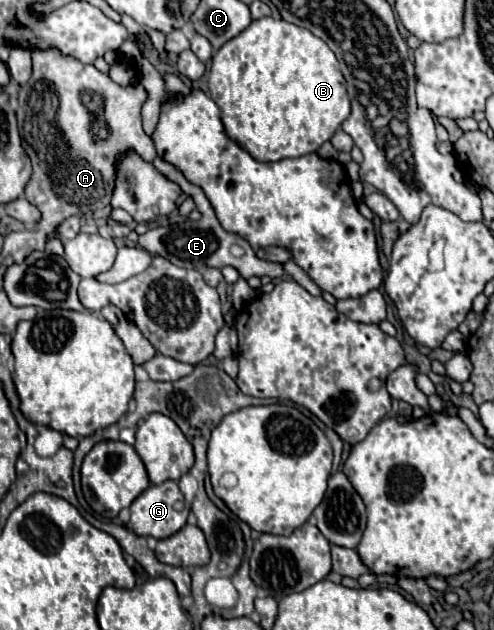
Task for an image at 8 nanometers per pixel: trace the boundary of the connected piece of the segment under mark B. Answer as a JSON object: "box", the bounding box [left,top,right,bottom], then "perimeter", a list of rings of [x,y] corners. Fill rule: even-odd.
{"box":[210,17,350,161],"perimeter":[[[264,17],[252,21],[212,57],[210,97],[222,111],[228,137],[256,161],[318,151],[350,115],[346,81],[328,45],[298,25]]]}

